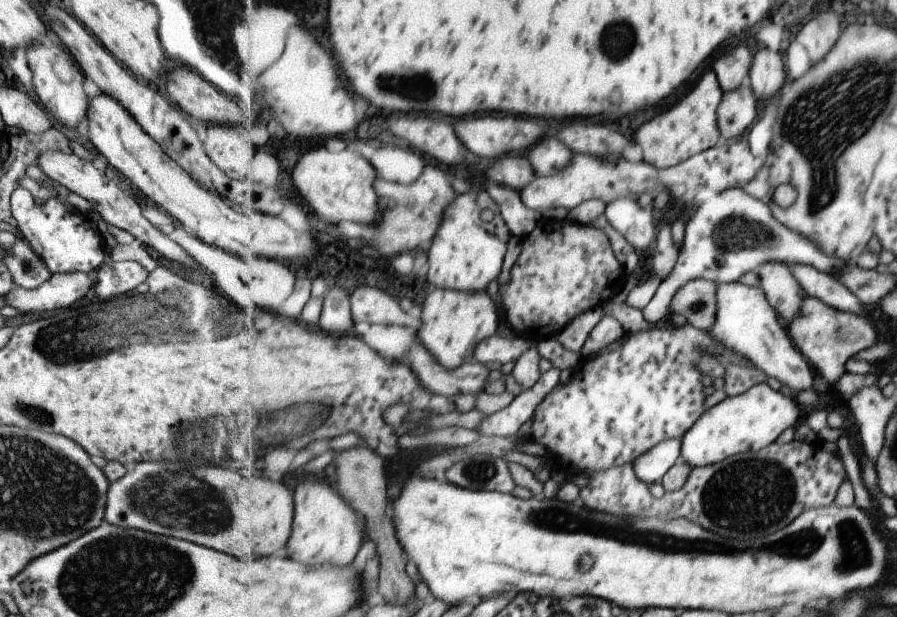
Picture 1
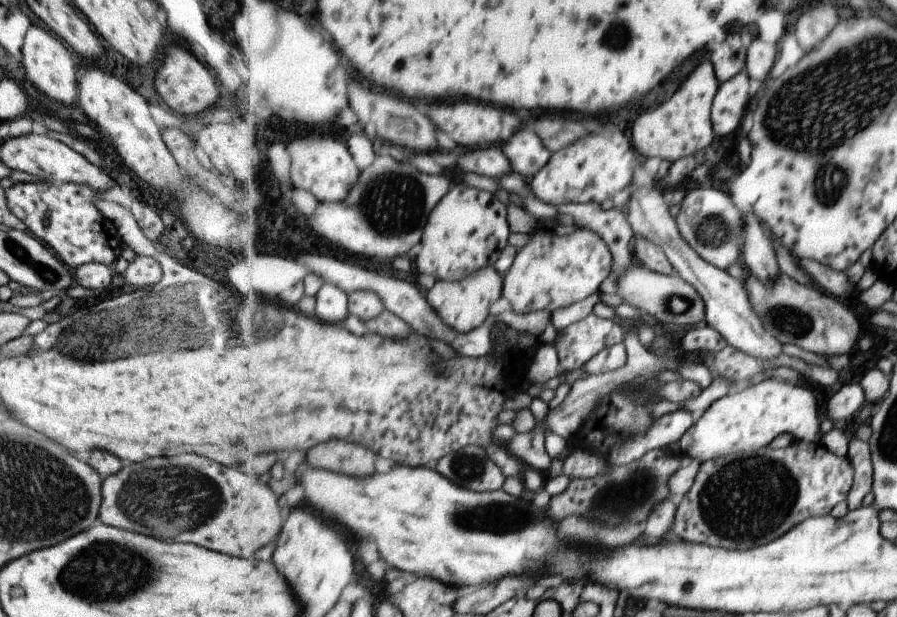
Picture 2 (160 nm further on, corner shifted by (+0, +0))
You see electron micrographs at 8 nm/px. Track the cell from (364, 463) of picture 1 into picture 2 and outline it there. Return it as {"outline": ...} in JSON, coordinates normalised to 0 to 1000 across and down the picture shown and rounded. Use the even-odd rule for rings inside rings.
{"outline":[[[367,713],[344,729],[347,755],[382,765],[389,771],[414,771],[418,765],[418,742],[420,739],[416,729],[382,713]]]}

